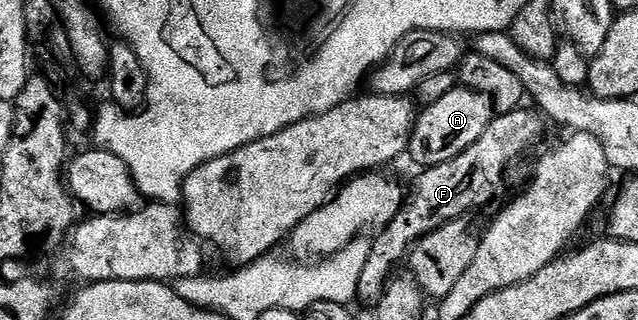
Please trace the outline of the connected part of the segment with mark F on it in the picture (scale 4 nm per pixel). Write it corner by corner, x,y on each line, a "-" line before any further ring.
520,107
511,113
492,116
489,127
485,127
477,143
465,147
461,155
445,163
426,166
420,172
423,174
406,194
401,211
397,211
394,219
374,234
376,237
371,241
369,259
365,259
365,268
361,271
361,283
357,283
360,302
374,303
381,299
396,272
394,269
408,260
411,250
422,237
437,231
445,223
466,218
466,213
483,208
498,195
507,168
518,157
525,156
543,137
543,114
527,108

